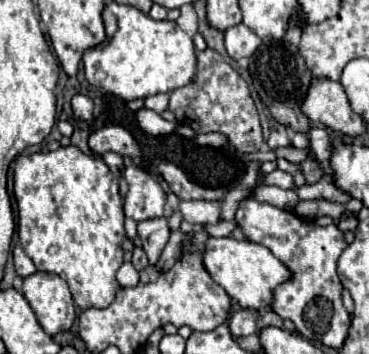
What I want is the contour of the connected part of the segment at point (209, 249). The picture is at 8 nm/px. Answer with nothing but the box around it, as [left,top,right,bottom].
[202,236,290,310]

